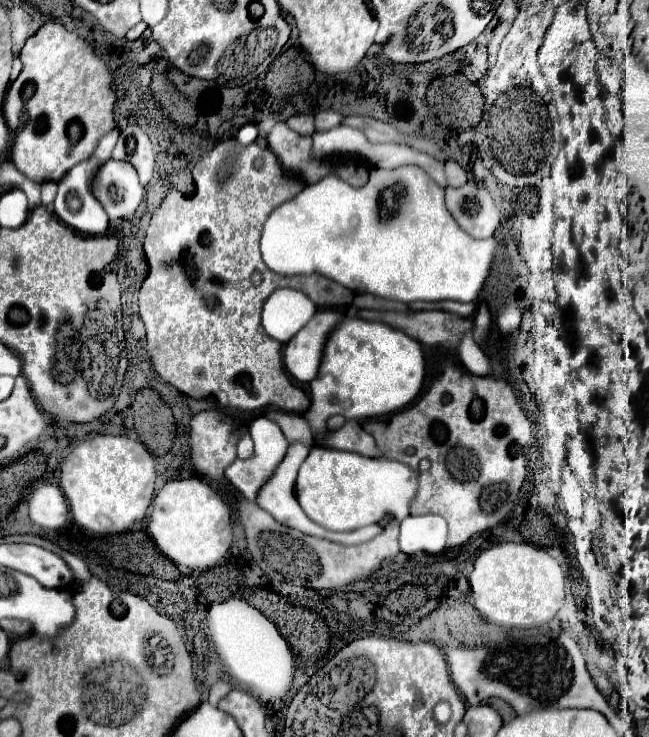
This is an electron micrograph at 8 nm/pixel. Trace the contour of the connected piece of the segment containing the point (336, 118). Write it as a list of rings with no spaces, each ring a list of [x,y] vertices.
[[[328,109],[328,111],[318,111],[318,113],[314,115],[316,131],[328,131],[328,129],[340,125],[340,121],[342,121],[342,115],[340,115],[338,111],[332,111],[332,109]]]

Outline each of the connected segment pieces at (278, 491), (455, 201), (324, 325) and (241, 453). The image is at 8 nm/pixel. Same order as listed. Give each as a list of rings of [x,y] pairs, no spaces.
[[[292,443],[292,445],[290,445],[290,449],[288,449],[284,461],[280,463],[280,467],[276,469],[276,473],[274,473],[274,475],[268,479],[268,483],[260,489],[260,493],[258,493],[258,505],[260,505],[262,509],[266,509],[278,523],[282,523],[282,525],[286,525],[286,527],[298,529],[298,531],[302,531],[302,533],[306,533],[306,535],[314,535],[314,537],[322,537],[322,539],[328,539],[328,541],[336,541],[336,543],[342,543],[342,545],[360,545],[360,543],[364,543],[364,541],[374,539],[378,533],[382,533],[382,531],[384,531],[382,525],[370,525],[370,527],[362,527],[362,529],[358,529],[358,531],[348,531],[348,533],[334,533],[334,531],[328,531],[328,529],[316,525],[314,521],[310,521],[310,519],[302,513],[302,507],[300,507],[298,501],[296,501],[294,485],[296,485],[298,469],[300,469],[302,461],[308,457],[308,451],[310,451],[310,449],[308,449],[306,445],[302,445],[302,443]]]
[[[476,183],[446,189],[446,207],[456,223],[476,239],[488,239],[500,225],[500,209],[492,195]]]
[[[334,309],[316,311],[312,321],[286,343],[284,349],[284,365],[294,379],[300,383],[310,383],[316,377],[316,369],[320,367],[320,353],[324,353],[324,337],[344,319],[346,315]]]
[[[244,433],[244,437],[240,437],[240,441],[238,441],[238,457],[240,459],[246,459],[246,457],[250,457],[252,455],[252,437],[250,437],[250,433]]]

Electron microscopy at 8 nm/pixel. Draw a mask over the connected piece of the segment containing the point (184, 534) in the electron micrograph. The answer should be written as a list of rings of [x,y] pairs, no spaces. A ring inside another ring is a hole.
[[[198,477],[168,481],[152,501],[148,535],[156,547],[178,567],[206,571],[216,567],[232,547],[230,517],[230,505],[206,481]]]

